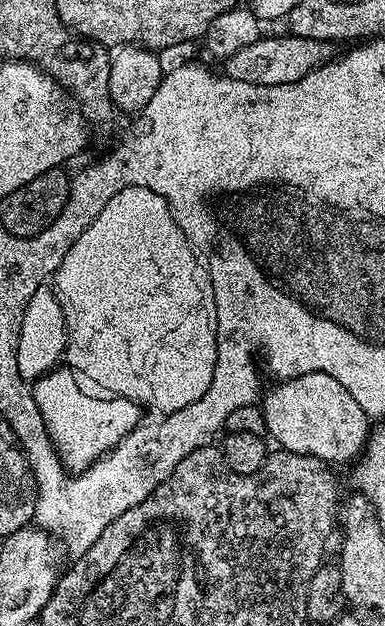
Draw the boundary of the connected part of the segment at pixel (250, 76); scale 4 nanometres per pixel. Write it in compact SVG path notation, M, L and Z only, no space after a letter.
M288 33L286 37L268 38L268 36L262 36L255 43L249 44L248 47L241 48L235 55L229 55L225 60L226 77L258 86L293 84L297 80L309 76L309 72L319 69L336 57L337 46L334 42L302 38L292 33Z

